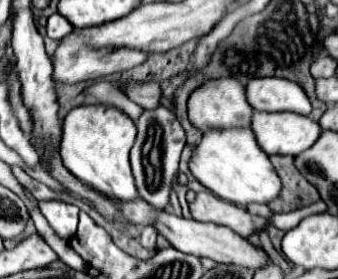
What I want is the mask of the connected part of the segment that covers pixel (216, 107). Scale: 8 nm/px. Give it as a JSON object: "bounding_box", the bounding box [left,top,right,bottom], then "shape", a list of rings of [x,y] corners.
{"bounding_box":[189,78,253,132],"shape":[[[235,78],[209,80],[189,96],[189,120],[201,132],[227,130],[227,128],[249,128],[253,108],[245,98],[245,88]]]}

